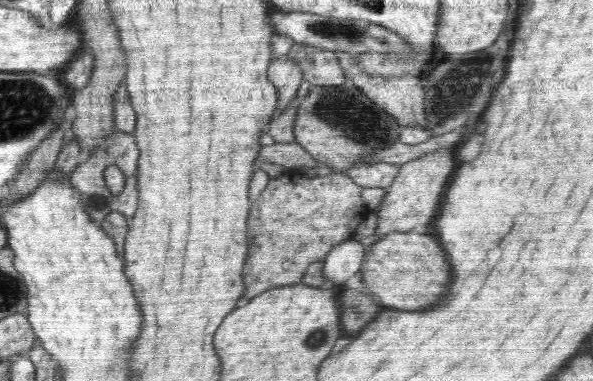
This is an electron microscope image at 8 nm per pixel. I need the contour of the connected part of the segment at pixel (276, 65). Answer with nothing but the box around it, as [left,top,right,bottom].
[268,55,303,116]

